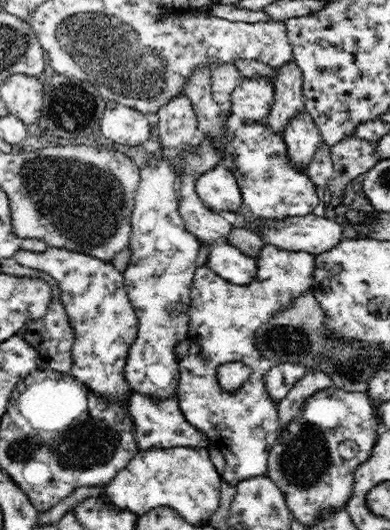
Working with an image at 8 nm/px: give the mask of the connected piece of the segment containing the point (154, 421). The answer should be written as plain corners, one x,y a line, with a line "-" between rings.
177,391
171,398
157,399
145,394
130,393
129,410
134,420
135,441
141,451
157,448
191,447
205,448
209,446
210,438
202,430
191,425
179,407

